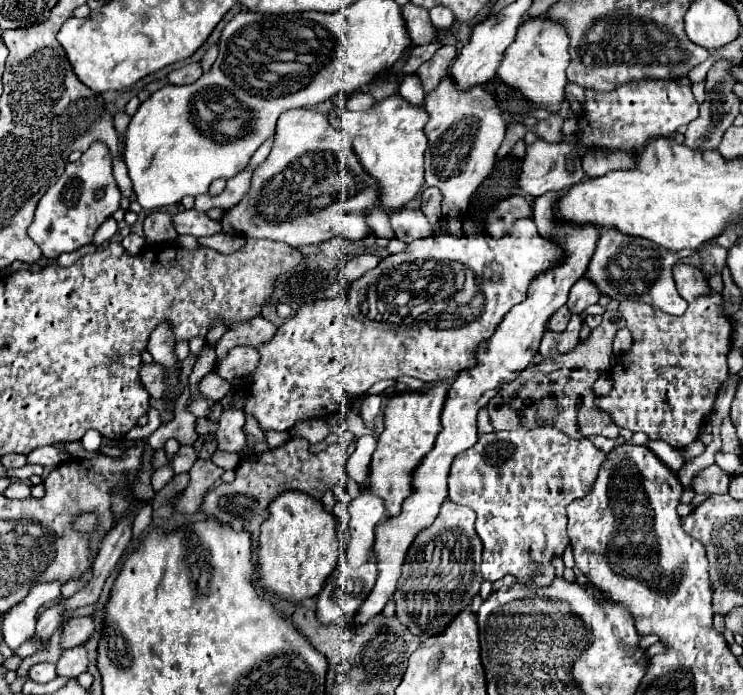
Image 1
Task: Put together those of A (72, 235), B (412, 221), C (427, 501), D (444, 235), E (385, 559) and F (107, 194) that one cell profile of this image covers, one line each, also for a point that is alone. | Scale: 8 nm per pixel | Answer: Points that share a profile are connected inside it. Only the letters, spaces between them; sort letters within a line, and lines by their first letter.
A F
B
C E
D

